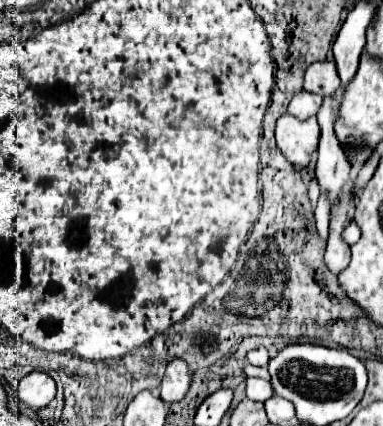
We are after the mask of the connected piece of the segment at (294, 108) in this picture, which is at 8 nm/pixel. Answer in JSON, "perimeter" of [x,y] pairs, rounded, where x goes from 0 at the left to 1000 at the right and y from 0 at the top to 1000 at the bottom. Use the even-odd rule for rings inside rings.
{"perimeter":[[[786,214],[786,218],[765,223],[765,237],[755,242],[755,265],[765,275],[796,284],[796,279],[828,270],[828,256],[838,251],[838,237],[843,237],[843,228],[802,218],[802,214]]]}

